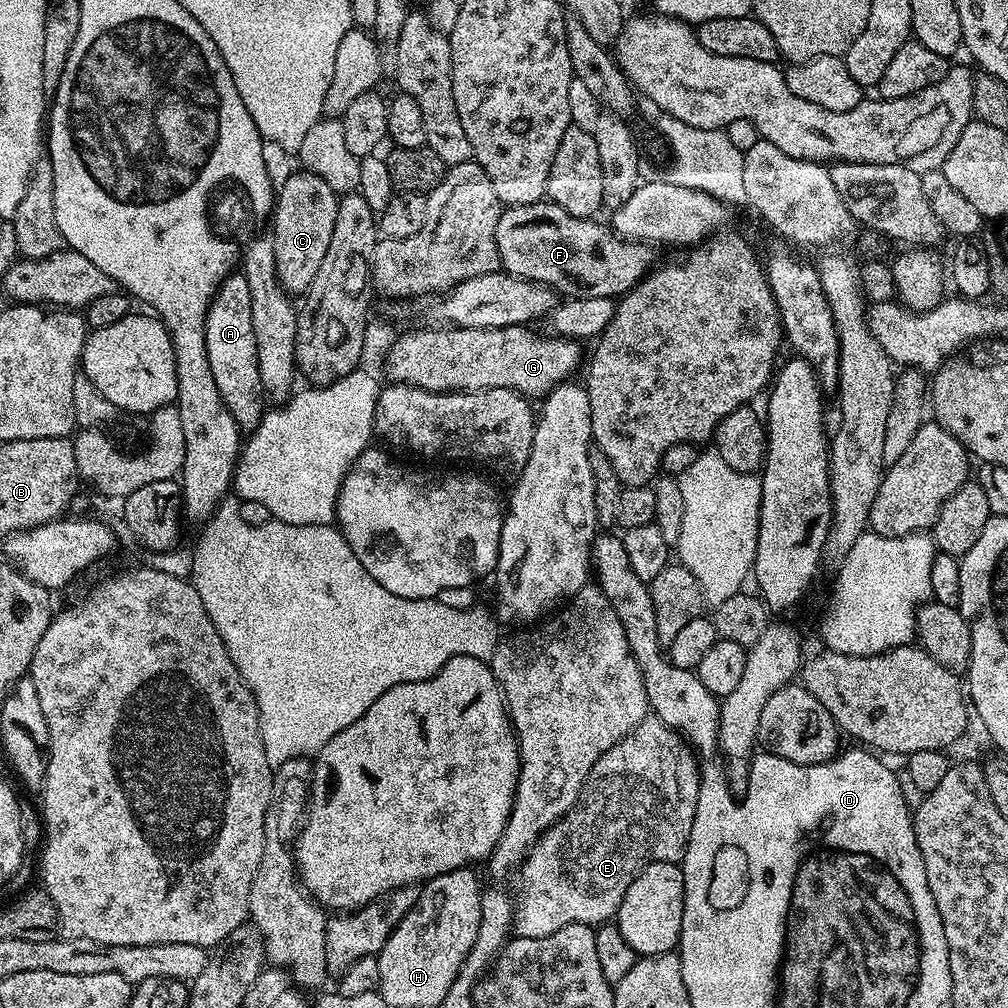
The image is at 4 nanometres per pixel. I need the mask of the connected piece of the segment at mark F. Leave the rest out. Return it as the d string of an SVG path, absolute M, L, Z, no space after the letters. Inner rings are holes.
M551 202L505 207L496 231L500 268L553 288L564 298L619 298L652 271L657 249L651 244L621 240L607 223L598 221L580 220Z

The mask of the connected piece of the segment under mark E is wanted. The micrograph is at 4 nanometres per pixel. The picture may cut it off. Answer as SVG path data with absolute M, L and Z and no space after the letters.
M645 718L629 736L598 758L584 784L582 803L565 814L536 841L519 869L520 893L514 896L514 932L526 938L546 938L562 926L599 926L611 921L630 882L656 860L680 862L688 849L694 810L700 793L700 764L685 737L655 718Z

